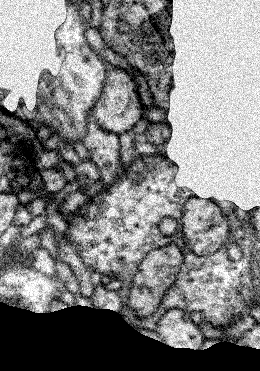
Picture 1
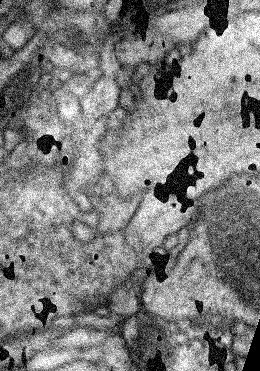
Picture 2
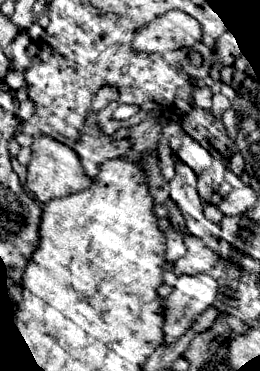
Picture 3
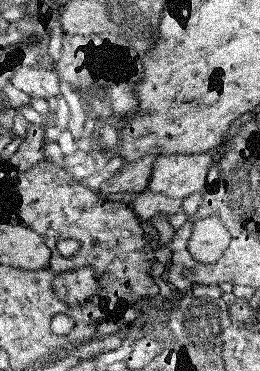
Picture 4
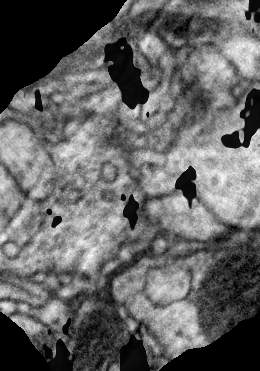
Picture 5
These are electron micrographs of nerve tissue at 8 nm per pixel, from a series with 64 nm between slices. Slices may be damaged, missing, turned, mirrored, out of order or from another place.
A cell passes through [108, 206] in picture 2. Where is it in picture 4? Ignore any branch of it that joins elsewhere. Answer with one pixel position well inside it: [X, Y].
[134, 178]

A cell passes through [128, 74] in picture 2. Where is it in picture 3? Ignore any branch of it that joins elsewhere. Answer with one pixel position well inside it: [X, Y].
[177, 222]

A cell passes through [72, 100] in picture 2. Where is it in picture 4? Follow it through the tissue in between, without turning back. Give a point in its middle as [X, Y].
[52, 153]

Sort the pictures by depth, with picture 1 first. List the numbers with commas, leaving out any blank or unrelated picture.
1, 4, 5, 3, 2

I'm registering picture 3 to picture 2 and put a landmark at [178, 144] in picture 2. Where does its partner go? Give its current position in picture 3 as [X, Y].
[109, 231]

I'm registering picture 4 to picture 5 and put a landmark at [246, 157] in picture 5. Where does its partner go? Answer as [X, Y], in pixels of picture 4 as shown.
[174, 97]

